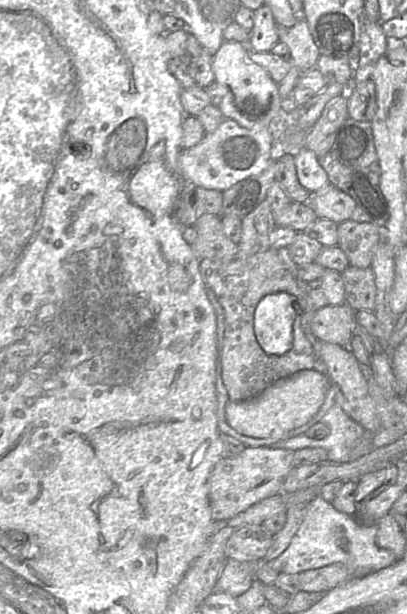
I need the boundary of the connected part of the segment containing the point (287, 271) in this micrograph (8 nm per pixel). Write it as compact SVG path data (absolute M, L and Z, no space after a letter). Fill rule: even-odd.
M287 248L268 249L248 258L236 257L230 261L210 258L200 260L203 281L215 293L225 313L225 330L223 342L218 347L218 361L230 400L252 399L277 380L314 368L314 337L308 332L311 313L314 312L301 308L308 284L298 278L297 270L298 265L290 259ZM278 292L286 292L296 298L297 315L293 324L292 348L283 355L272 355L266 353L256 339L254 314L263 297Z

